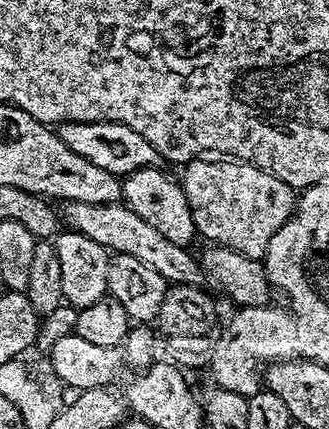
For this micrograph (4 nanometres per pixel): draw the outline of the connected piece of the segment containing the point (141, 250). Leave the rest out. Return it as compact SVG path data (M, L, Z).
M67 202L61 209L61 217L66 220L66 226L78 234L88 236L107 251L117 254L135 256L142 263L155 268L169 285L190 285L201 287L204 281L204 271L201 261L189 253L187 247L173 244L132 209L123 203L84 204L83 202Z

